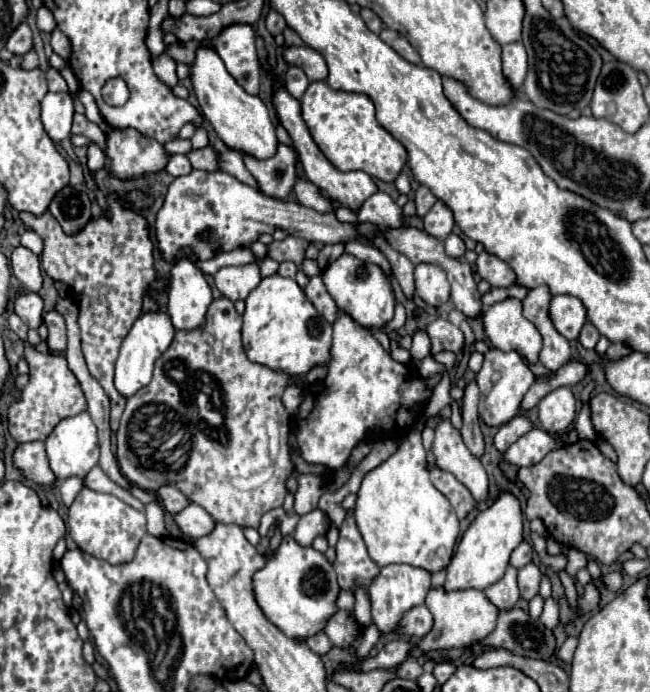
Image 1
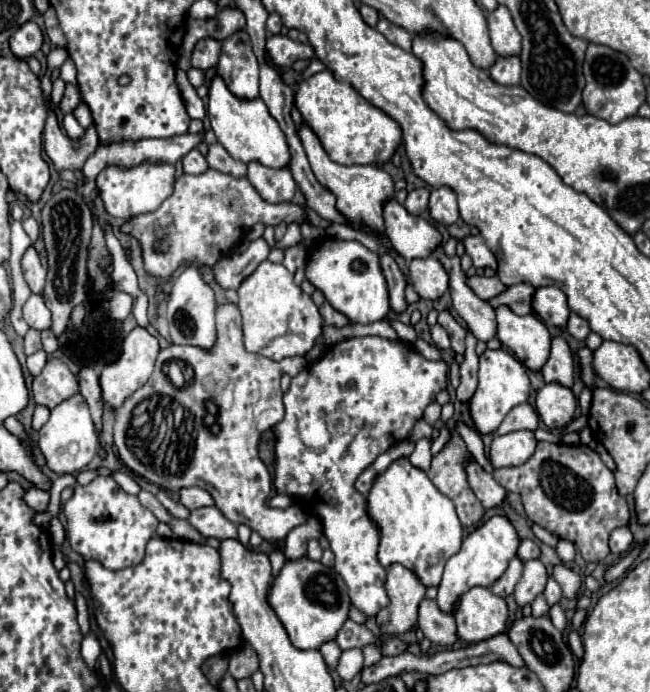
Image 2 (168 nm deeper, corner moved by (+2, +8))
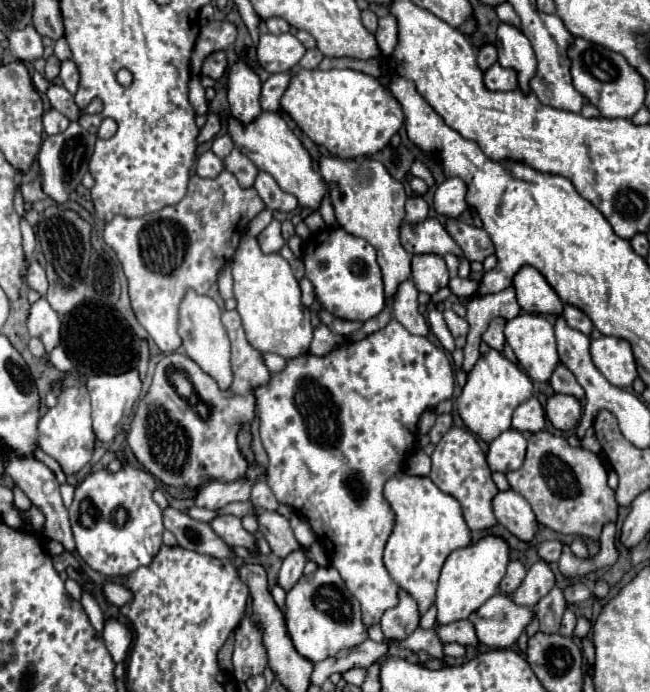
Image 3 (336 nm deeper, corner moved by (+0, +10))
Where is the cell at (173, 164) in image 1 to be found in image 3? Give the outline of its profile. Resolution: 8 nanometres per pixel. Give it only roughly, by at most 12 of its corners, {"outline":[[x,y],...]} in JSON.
{"outline":[[213,152],[197,158],[195,172],[213,178],[223,170],[223,160]]}

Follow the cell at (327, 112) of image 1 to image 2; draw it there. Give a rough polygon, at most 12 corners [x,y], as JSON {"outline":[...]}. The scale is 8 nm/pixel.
{"outline":[[331,70],[295,106],[337,164],[385,164],[401,126]]}

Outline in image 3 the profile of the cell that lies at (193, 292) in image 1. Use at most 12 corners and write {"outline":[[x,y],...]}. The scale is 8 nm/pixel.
{"outline":[[189,288],[179,306],[183,350],[229,388],[229,338],[217,302]]}

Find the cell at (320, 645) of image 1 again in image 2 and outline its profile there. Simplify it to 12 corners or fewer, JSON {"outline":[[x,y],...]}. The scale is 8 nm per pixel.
{"outline":[[325,642],[321,654],[329,670],[339,664],[341,650],[335,642]]}

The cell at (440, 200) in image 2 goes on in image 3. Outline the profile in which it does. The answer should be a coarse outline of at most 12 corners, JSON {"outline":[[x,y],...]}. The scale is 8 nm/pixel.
{"outline":[[447,178],[435,190],[437,214],[459,218],[467,210],[467,184]]}

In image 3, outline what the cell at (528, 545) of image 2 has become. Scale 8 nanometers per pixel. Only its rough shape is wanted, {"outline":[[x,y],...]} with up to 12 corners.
{"outline":[[559,540],[543,542],[537,546],[545,562],[557,562],[561,554]]}

